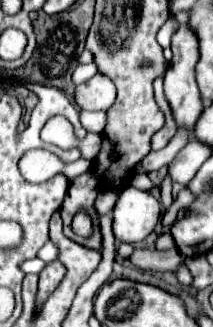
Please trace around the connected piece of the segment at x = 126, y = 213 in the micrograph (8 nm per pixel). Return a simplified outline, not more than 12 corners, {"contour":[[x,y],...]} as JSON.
{"contour":[[126,186],[112,216],[116,246],[144,242],[162,220],[152,192]]}

